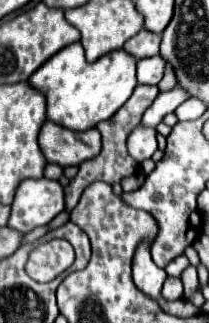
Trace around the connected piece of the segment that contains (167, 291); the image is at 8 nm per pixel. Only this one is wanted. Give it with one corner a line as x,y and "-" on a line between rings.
168,277
164,281
164,287
162,287
162,297
166,301
176,301
176,299
182,299
182,281
178,277

